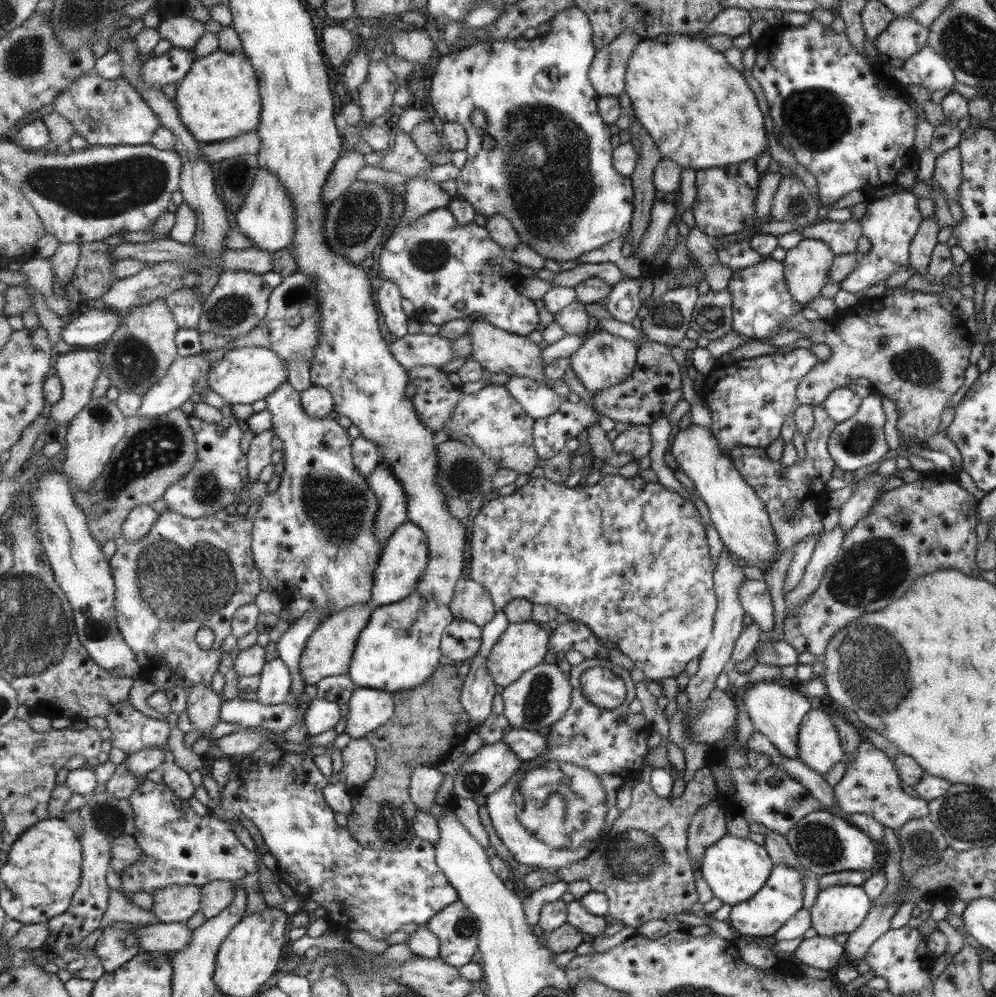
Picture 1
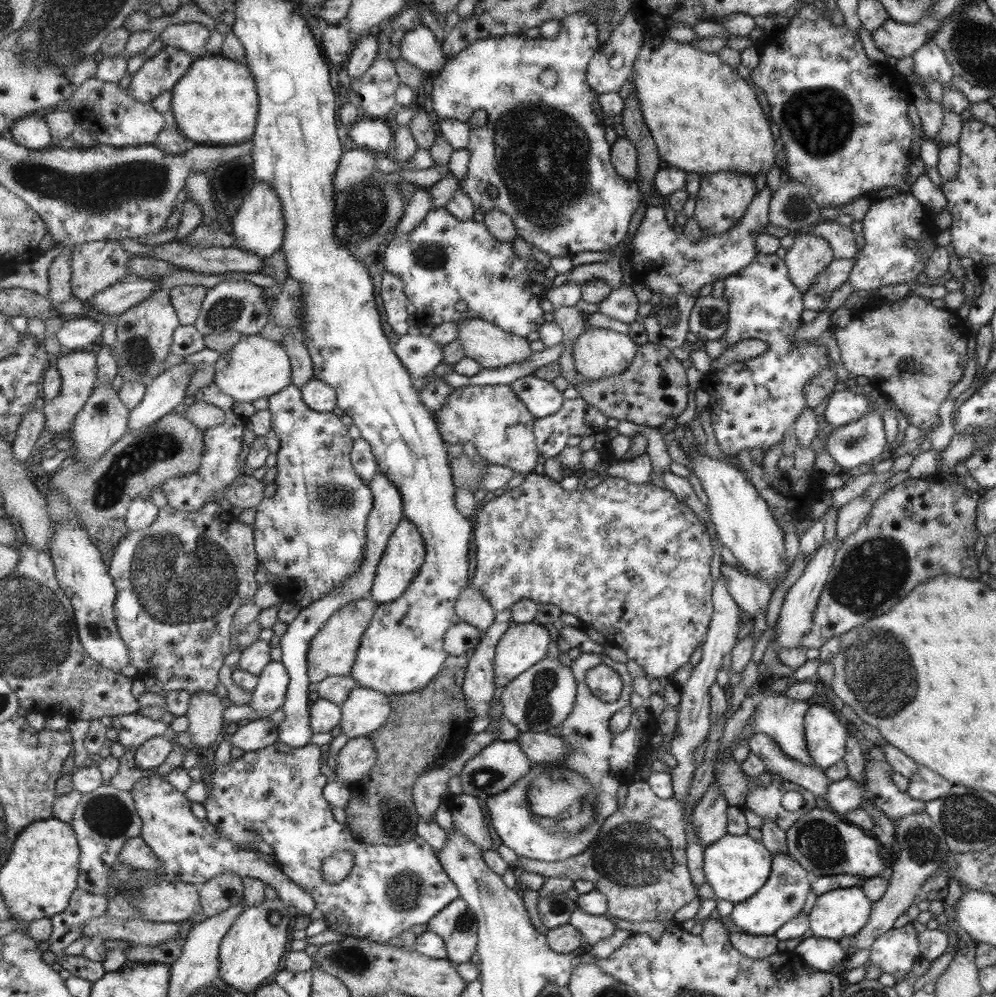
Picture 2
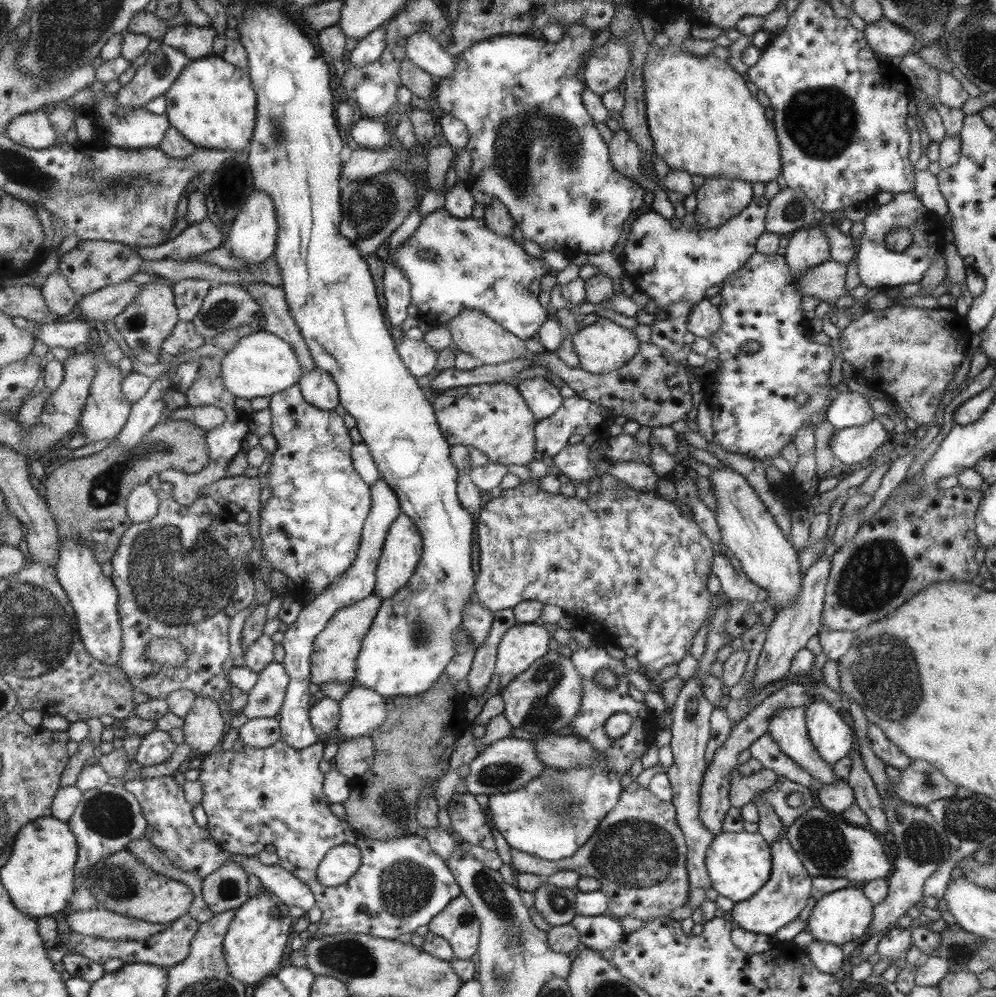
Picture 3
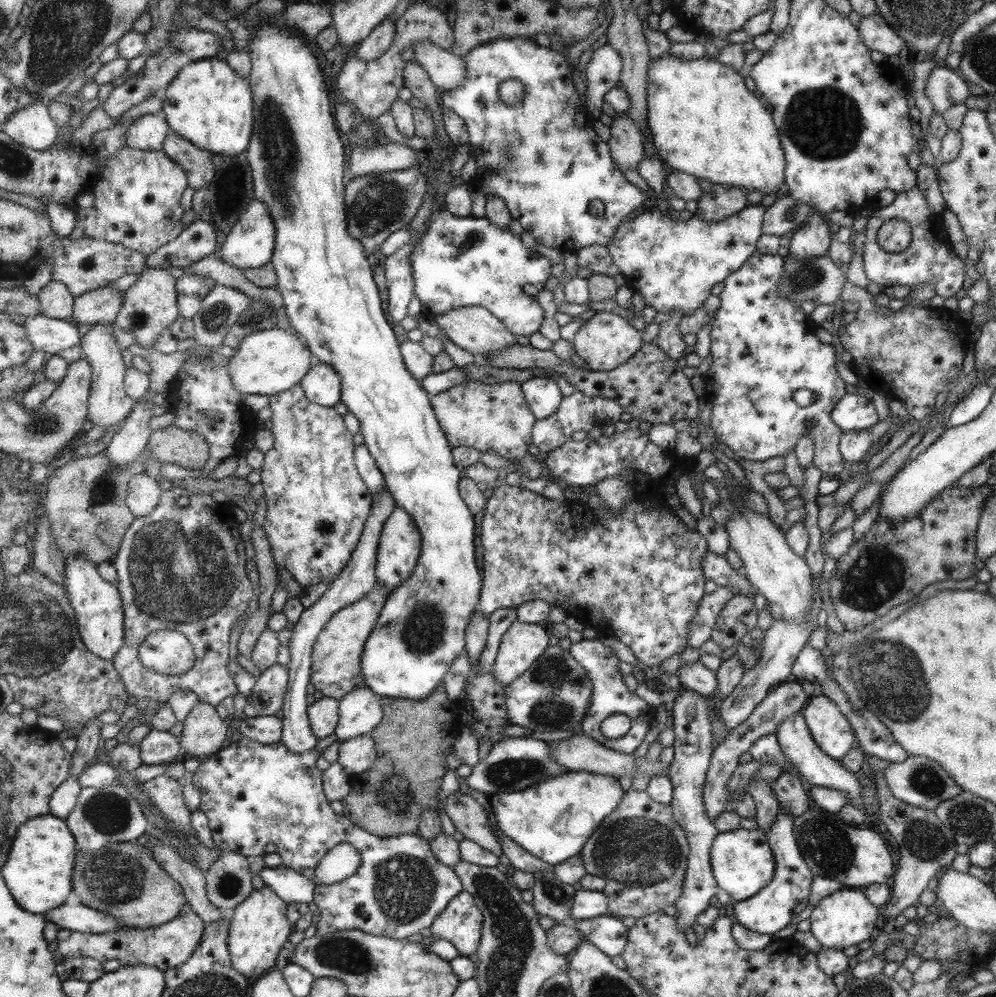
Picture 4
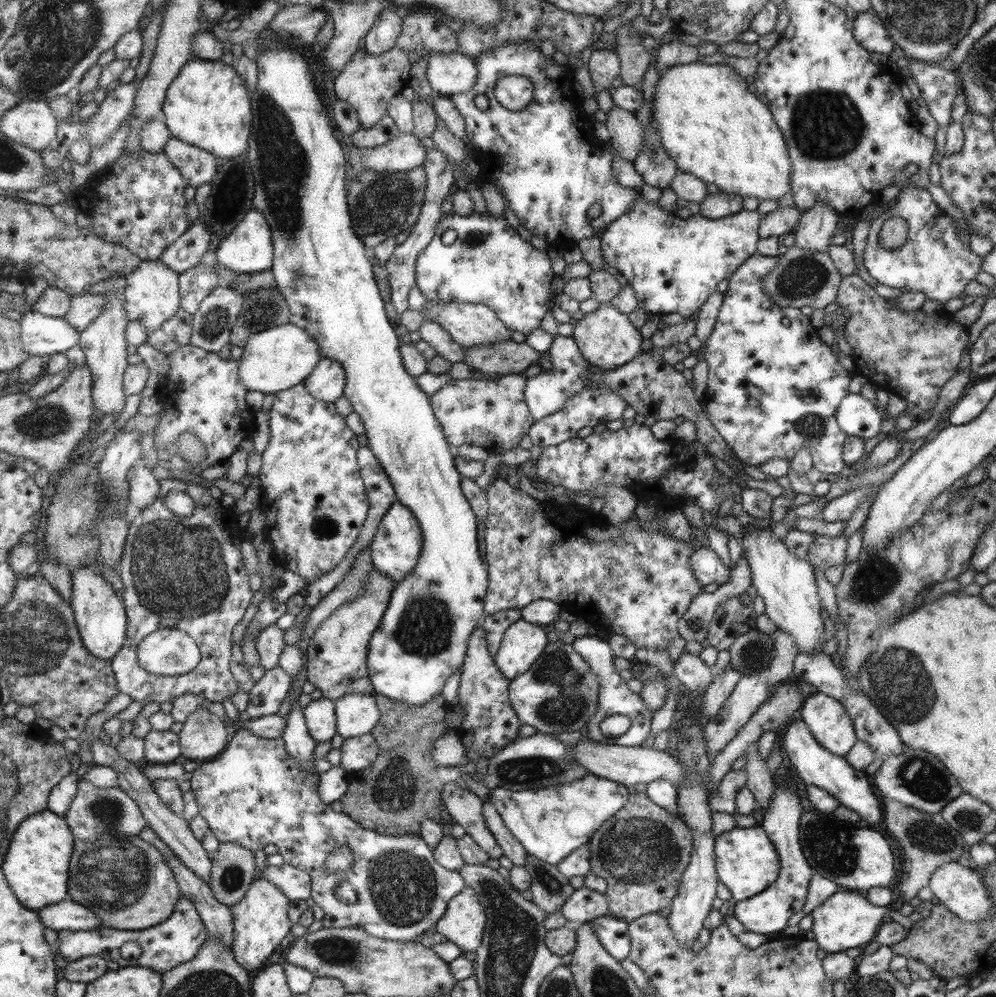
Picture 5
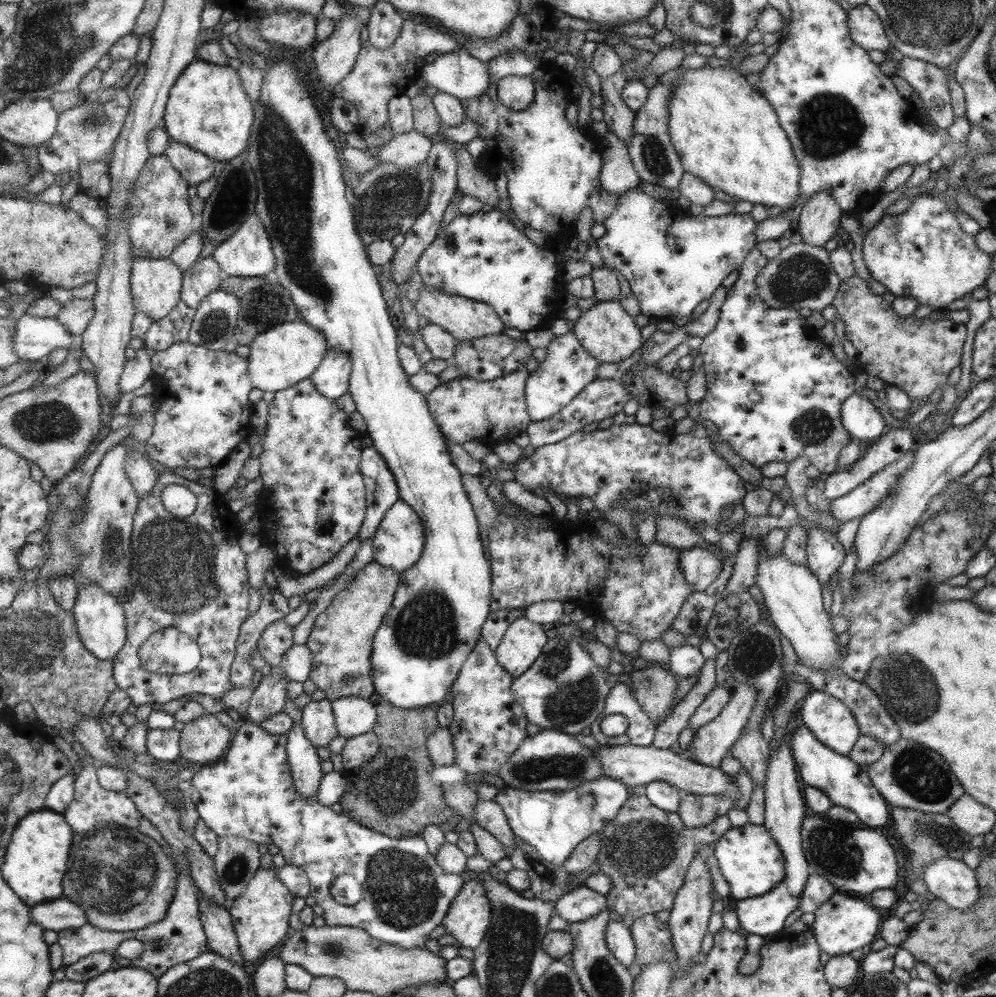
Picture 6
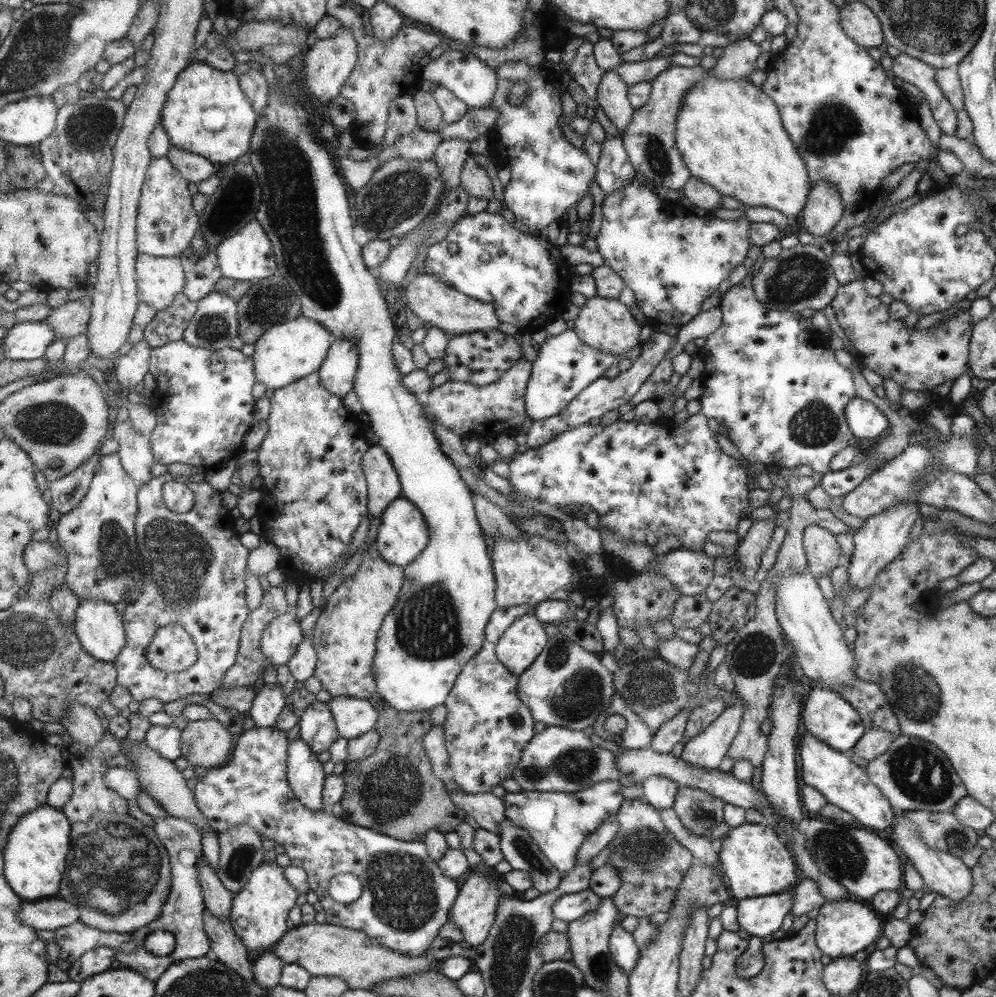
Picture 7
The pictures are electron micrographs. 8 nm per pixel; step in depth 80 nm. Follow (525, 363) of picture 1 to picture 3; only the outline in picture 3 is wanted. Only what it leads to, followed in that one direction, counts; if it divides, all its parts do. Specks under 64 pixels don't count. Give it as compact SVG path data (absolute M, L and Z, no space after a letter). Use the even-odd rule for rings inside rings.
M465 310L457 318L450 320L447 326L451 329L455 346L478 358L481 365L503 364L531 354L525 346L525 340L497 324L481 310Z

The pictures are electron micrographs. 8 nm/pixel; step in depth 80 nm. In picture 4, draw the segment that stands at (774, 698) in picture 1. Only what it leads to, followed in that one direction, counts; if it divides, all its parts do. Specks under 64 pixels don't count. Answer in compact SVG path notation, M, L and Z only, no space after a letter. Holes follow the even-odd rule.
M801 710L787 715L781 723L778 724L776 731L779 748L781 752L789 759L789 762L799 772L806 786L817 785L823 788L830 788L844 792L853 806L862 810L862 800L860 799L860 786L855 773L849 772L841 761L829 757L814 742L810 731L807 728L805 717Z

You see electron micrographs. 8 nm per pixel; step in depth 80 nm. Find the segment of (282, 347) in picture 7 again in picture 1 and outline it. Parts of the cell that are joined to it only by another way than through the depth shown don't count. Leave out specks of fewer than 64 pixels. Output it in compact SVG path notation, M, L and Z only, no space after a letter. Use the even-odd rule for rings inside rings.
M244 346L225 353L222 359L212 362L208 372L208 387L213 389L227 403L249 404L254 406L259 401L266 400L277 388L288 381L287 362L277 352L266 346Z

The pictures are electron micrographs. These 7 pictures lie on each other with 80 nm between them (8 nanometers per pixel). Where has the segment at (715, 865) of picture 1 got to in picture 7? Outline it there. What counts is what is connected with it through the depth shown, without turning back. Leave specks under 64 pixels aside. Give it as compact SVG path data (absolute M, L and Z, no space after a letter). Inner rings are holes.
M741 823L737 827L731 827L722 839L720 839L720 849L718 850L718 861L721 866L721 873L726 879L729 892L733 898L740 901L754 897L767 897L777 892L783 892L785 887L791 886L795 882L795 864L781 838L774 829L763 823Z

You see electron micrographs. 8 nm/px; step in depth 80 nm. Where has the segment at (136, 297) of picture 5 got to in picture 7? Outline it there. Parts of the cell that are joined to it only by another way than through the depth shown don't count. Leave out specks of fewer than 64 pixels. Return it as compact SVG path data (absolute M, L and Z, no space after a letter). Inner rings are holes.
M139 253L136 271L140 302L145 302L157 313L169 308L183 293L187 267L180 256L159 257Z

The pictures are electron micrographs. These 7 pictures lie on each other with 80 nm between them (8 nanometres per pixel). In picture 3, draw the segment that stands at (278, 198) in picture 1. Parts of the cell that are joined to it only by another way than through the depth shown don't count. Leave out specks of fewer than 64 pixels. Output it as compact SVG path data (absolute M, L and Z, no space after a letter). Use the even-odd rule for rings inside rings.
M253 192L253 195L247 200L242 211L235 217L229 231L228 238L231 243L233 254L242 261L250 264L259 264L265 262L275 254L279 242L279 217L278 208L269 193Z

